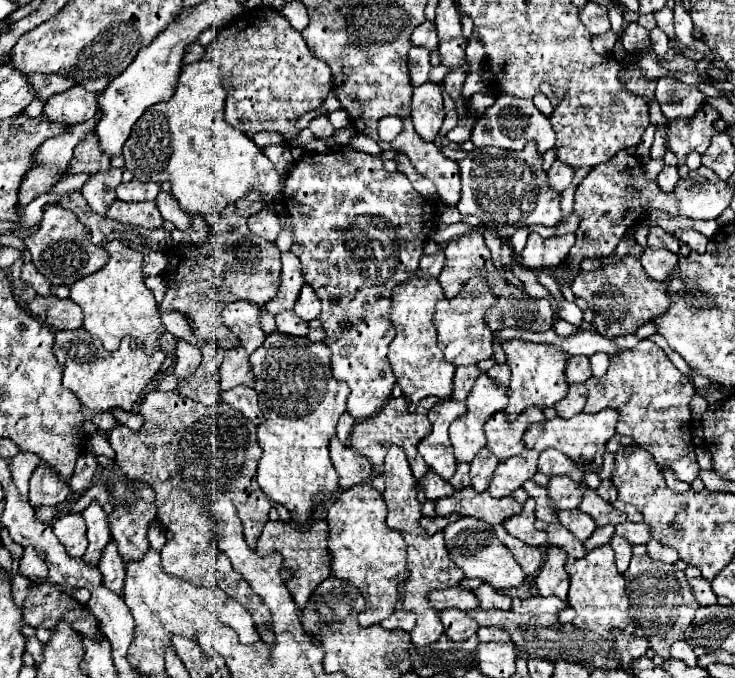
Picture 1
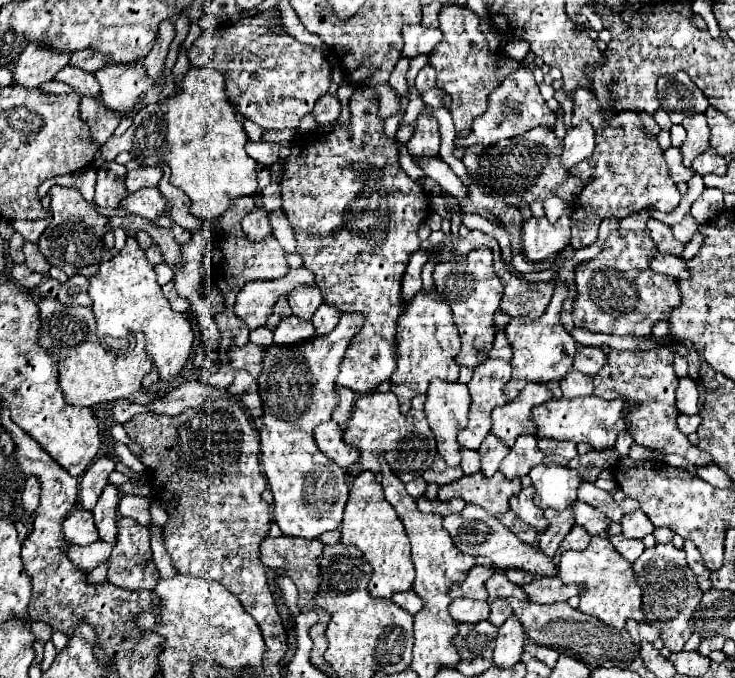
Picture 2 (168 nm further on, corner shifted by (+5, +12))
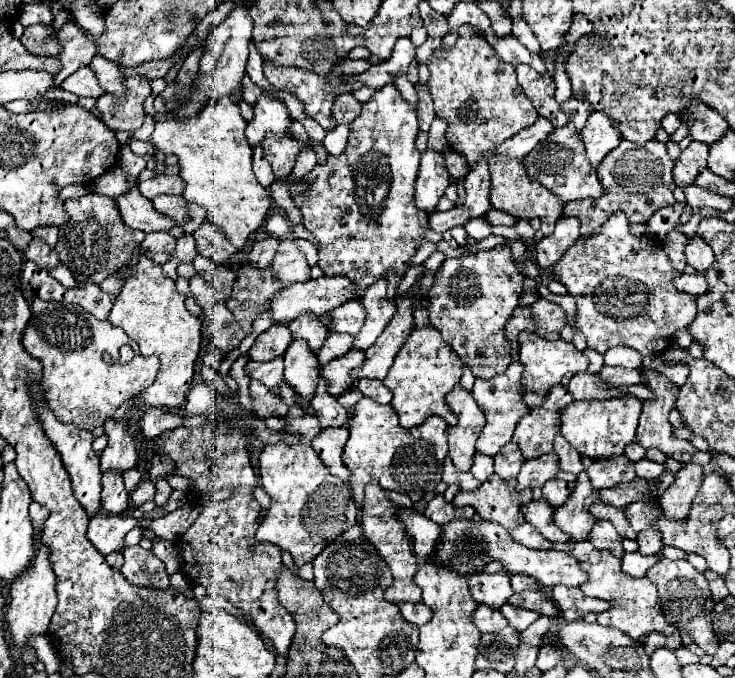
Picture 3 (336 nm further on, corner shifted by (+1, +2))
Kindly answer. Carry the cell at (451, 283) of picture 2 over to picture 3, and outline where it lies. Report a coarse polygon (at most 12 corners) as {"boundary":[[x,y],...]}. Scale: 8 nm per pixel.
{"boundary":[[509,246],[445,258],[429,320],[475,378],[509,364]]}

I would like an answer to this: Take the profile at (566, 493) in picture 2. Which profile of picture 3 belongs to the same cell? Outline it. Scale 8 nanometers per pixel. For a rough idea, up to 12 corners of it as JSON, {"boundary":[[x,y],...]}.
{"boundary":[[545,482],[543,498],[553,508],[567,502],[575,482]]}

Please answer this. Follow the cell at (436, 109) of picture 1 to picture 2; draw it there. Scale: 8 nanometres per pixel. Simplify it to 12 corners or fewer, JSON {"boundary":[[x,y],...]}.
{"boundary":[[419,114],[407,142],[409,156],[439,156],[439,126]]}

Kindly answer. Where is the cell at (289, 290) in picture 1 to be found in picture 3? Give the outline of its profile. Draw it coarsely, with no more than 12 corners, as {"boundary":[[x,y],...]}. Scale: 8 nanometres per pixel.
{"boundary":[[273,324],[257,336],[251,360],[283,356],[291,344],[291,330]]}

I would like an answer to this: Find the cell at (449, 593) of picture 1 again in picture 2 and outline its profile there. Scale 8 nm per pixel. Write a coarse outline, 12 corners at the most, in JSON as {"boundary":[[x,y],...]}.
{"boundary":[[495,566],[473,568],[463,584],[451,588],[451,598],[489,602],[485,582]]}

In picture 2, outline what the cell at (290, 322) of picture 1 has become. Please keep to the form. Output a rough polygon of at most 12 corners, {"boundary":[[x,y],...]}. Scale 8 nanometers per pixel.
{"boundary":[[289,316],[275,330],[277,346],[299,346],[315,338],[313,324]]}

